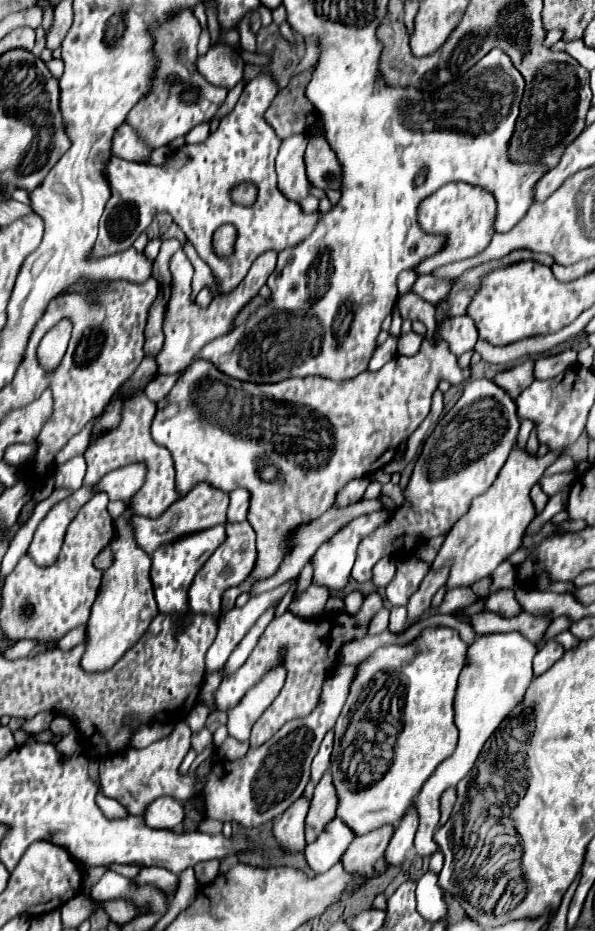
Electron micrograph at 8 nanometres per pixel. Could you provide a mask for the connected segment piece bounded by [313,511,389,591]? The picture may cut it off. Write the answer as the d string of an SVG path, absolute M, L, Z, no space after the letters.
M377 511L353 519L343 531L339 531L333 539L323 543L313 557L313 583L335 591L343 589L351 577L351 567L355 563L355 551L359 547L359 541L371 531L375 531L375 527L383 525L387 517L387 511Z

